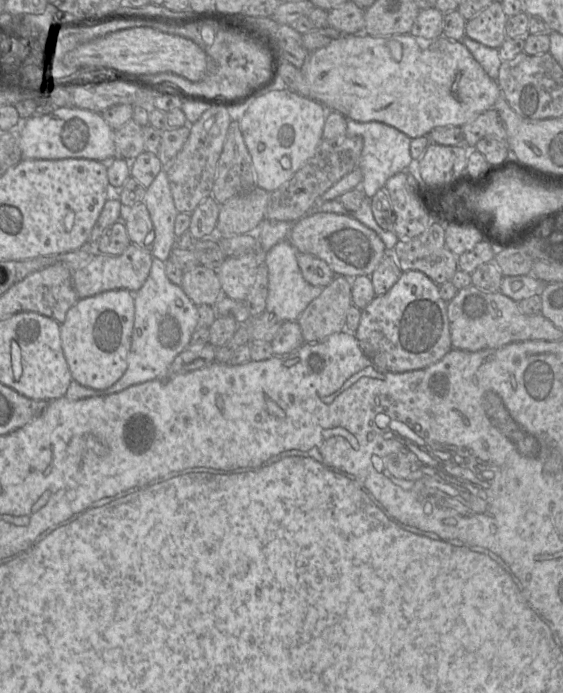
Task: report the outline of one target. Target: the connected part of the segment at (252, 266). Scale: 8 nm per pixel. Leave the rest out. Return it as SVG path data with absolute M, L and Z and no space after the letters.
M256 254L227 257L216 269L223 295L245 301L255 283L261 258L262 256Z

